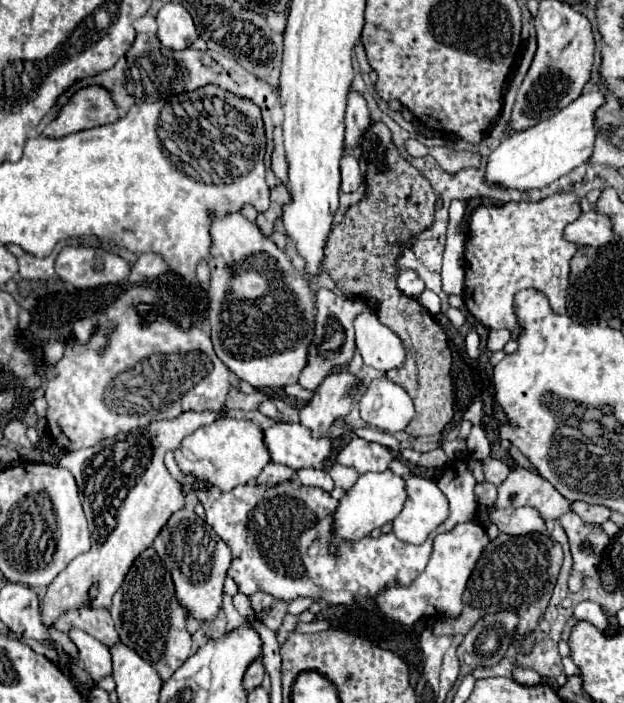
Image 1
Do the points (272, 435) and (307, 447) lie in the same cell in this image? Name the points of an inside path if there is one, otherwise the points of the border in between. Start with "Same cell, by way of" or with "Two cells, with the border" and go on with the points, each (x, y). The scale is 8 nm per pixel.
Same cell, by way of (306, 450)

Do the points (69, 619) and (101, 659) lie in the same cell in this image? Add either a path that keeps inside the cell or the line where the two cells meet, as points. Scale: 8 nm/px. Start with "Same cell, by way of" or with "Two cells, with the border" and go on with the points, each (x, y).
Two cells, with the border (68, 633), (71, 628), (78, 628), (94, 636), (99, 642), (108, 647)

